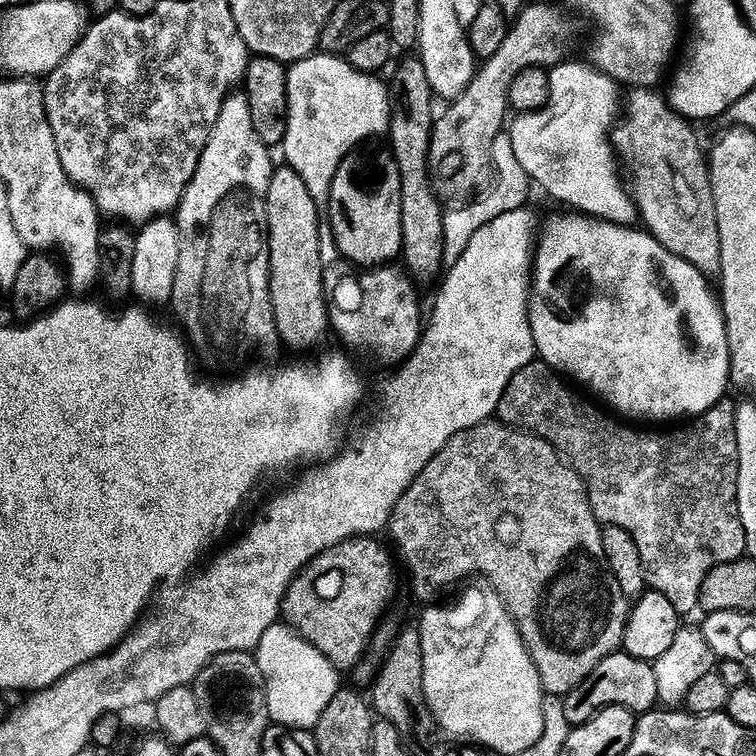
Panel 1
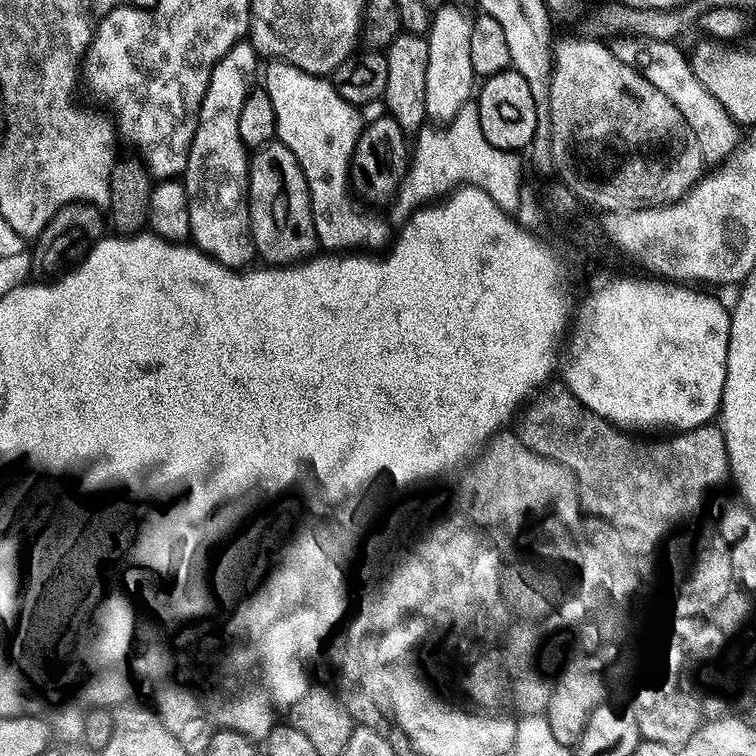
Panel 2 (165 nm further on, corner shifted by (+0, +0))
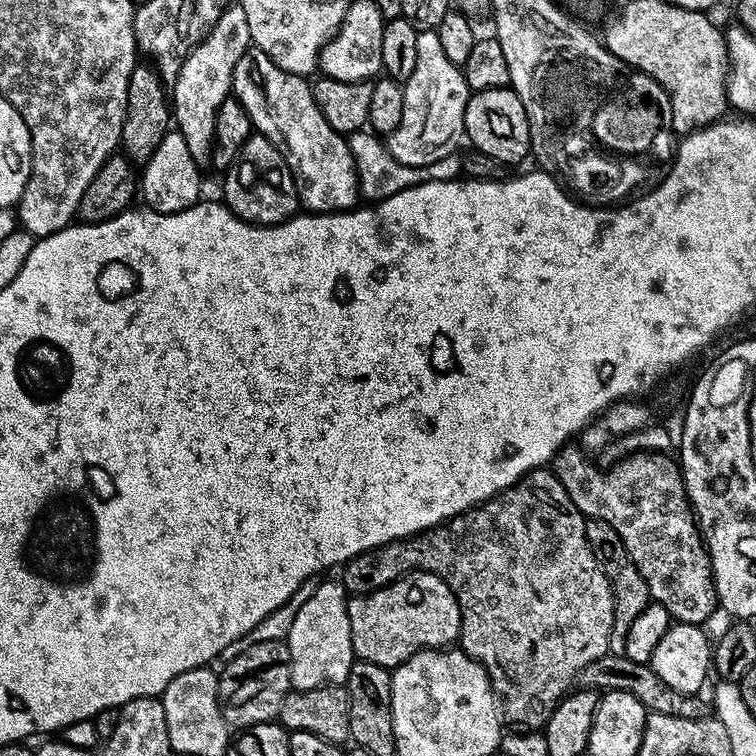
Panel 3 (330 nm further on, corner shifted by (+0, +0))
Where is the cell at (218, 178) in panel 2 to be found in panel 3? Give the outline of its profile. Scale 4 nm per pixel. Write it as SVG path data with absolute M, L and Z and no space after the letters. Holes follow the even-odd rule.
M239 6L227 8L210 29L206 39L188 55L175 84L171 85L170 107L174 113L175 127L182 138L186 138L190 154L194 154L198 162L207 161L212 155L216 111L224 100L229 99L238 58L249 52L251 44L250 22L246 22L246 10Z

